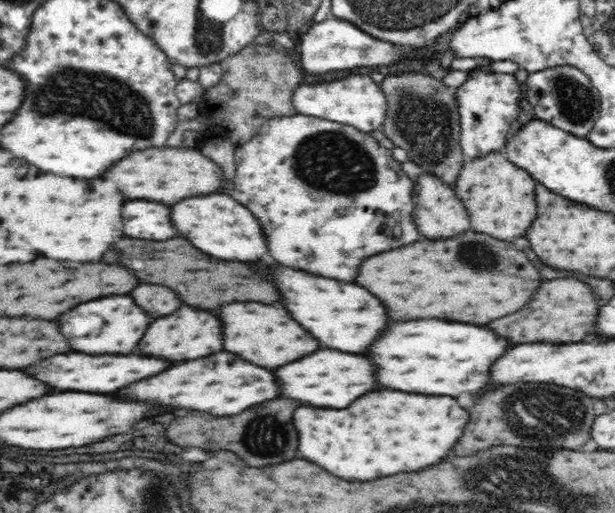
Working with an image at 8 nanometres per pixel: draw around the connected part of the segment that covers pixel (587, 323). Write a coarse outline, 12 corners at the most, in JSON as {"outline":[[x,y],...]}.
{"outline":[[577,279],[541,285],[525,315],[489,323],[521,343],[579,343],[599,297]]}

